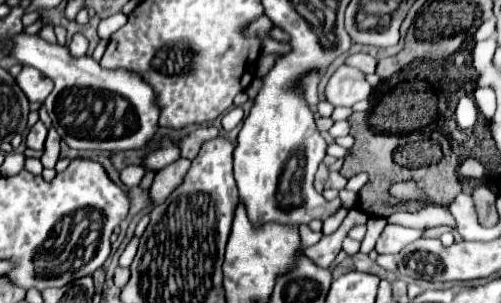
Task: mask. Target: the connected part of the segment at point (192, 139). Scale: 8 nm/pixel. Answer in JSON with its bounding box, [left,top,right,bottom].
[180,126,220,160]

